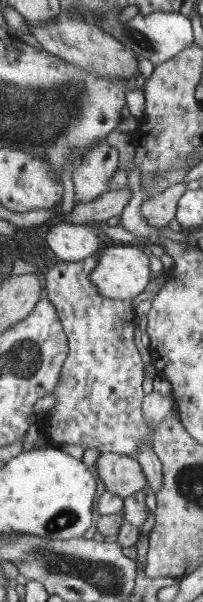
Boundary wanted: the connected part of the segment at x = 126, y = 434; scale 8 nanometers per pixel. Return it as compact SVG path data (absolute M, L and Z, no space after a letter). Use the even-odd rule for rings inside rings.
M90 255L90 258L84 259L83 261L55 264L45 275L45 296L49 297L50 300L54 302L54 306L61 316L63 327L69 335L70 355L66 358L66 363L64 368L62 368L61 382L57 384L57 387L52 394L56 397L56 405L48 411L45 411L43 414L44 420L40 422L39 425L45 434L45 438L48 438L53 443L53 447L79 445L84 450L95 447L101 454L119 453L134 456L138 454L140 447L142 447L144 443L151 443L152 433L154 433L154 428L152 428L150 423L148 423L148 420L146 420L145 411L143 410L143 403L146 397L144 395L144 387L142 387L142 383L144 383L144 363L142 363L142 355L140 355L140 351L138 351L138 347L136 347L136 341L134 341L134 337L136 337L136 327L138 328L139 321L135 311L136 308L132 307L132 302L130 300L114 299L103 296L100 289L96 286L96 283L93 283L91 276L100 264L100 259L100 255Z

